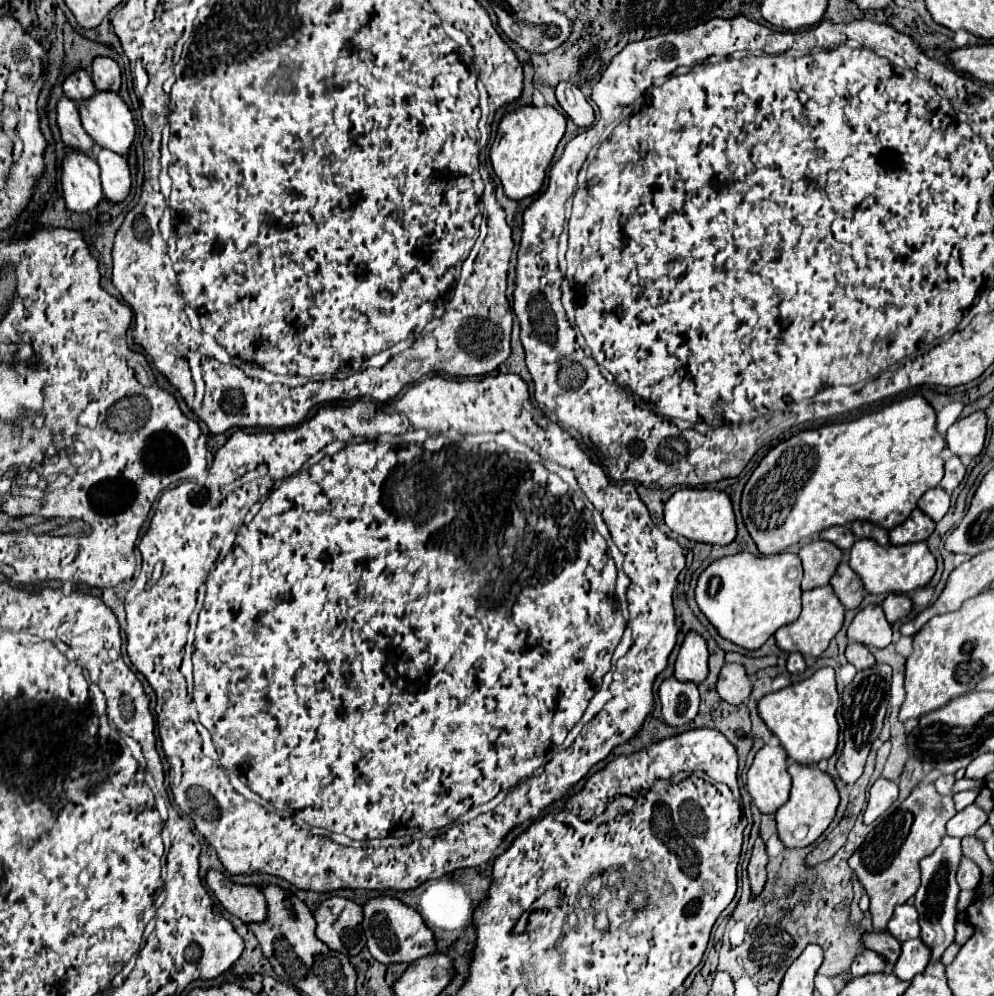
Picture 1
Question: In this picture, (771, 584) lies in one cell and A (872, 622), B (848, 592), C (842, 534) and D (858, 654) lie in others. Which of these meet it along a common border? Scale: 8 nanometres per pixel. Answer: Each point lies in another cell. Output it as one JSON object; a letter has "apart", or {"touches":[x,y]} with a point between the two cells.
{"A":"apart","B":"apart","C":"apart","D":"apart"}

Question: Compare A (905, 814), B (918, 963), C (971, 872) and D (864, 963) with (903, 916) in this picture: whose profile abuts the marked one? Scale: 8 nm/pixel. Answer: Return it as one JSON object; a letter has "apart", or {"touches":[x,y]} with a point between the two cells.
{"A":{"touches":[892,914]},"B":{"touches":[910,938]},"C":"apart","D":"apart"}

